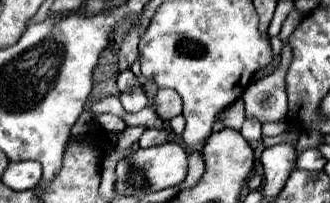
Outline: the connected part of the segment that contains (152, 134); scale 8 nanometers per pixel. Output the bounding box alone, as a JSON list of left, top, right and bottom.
[139,128,169,148]

